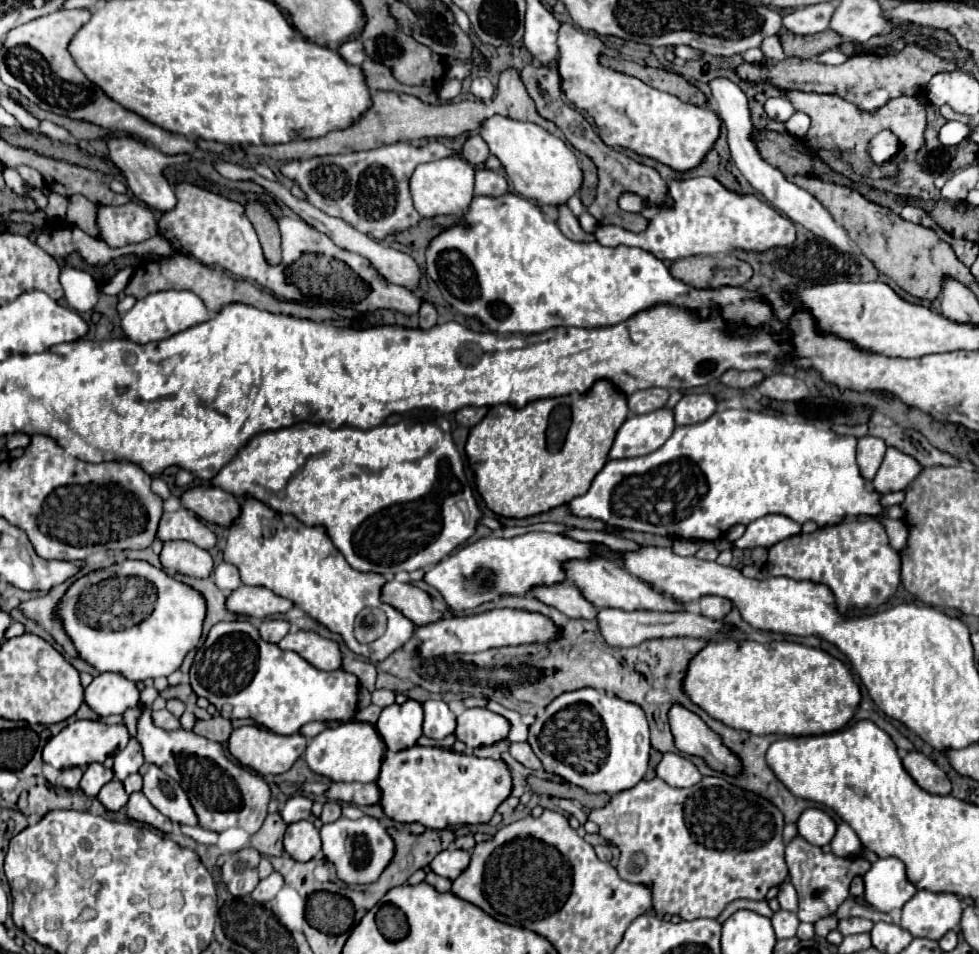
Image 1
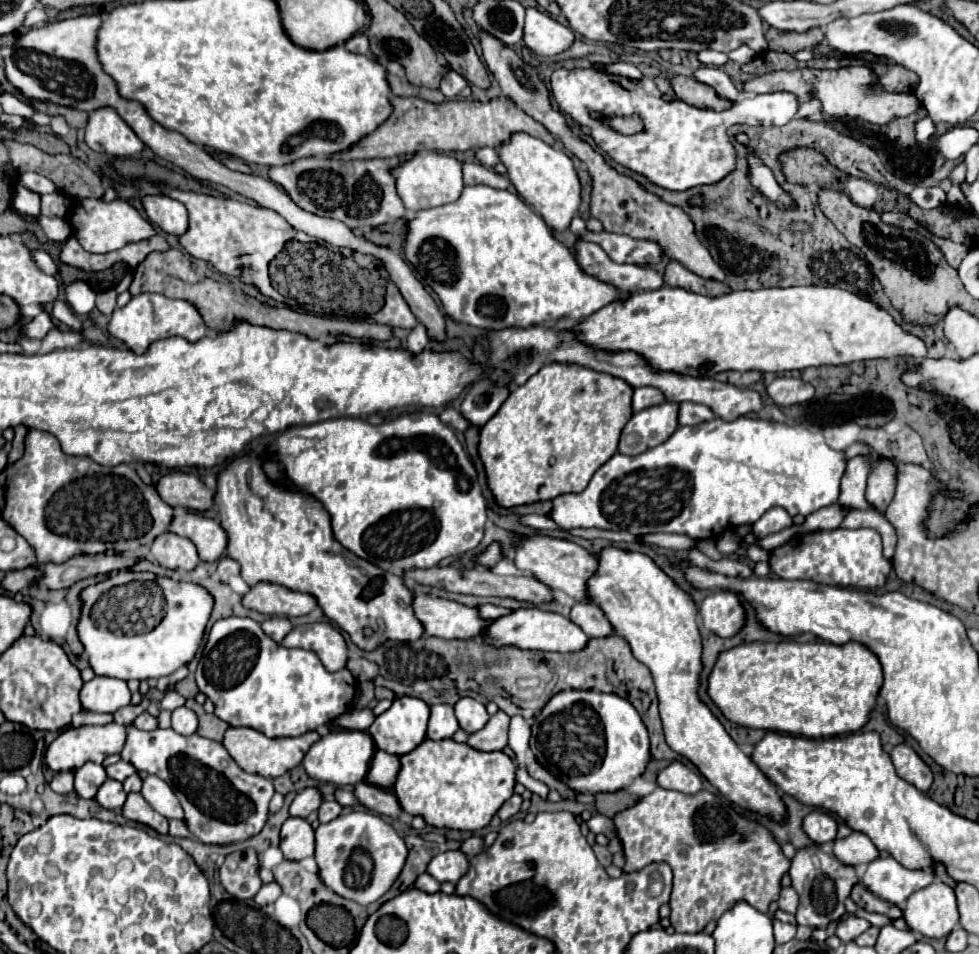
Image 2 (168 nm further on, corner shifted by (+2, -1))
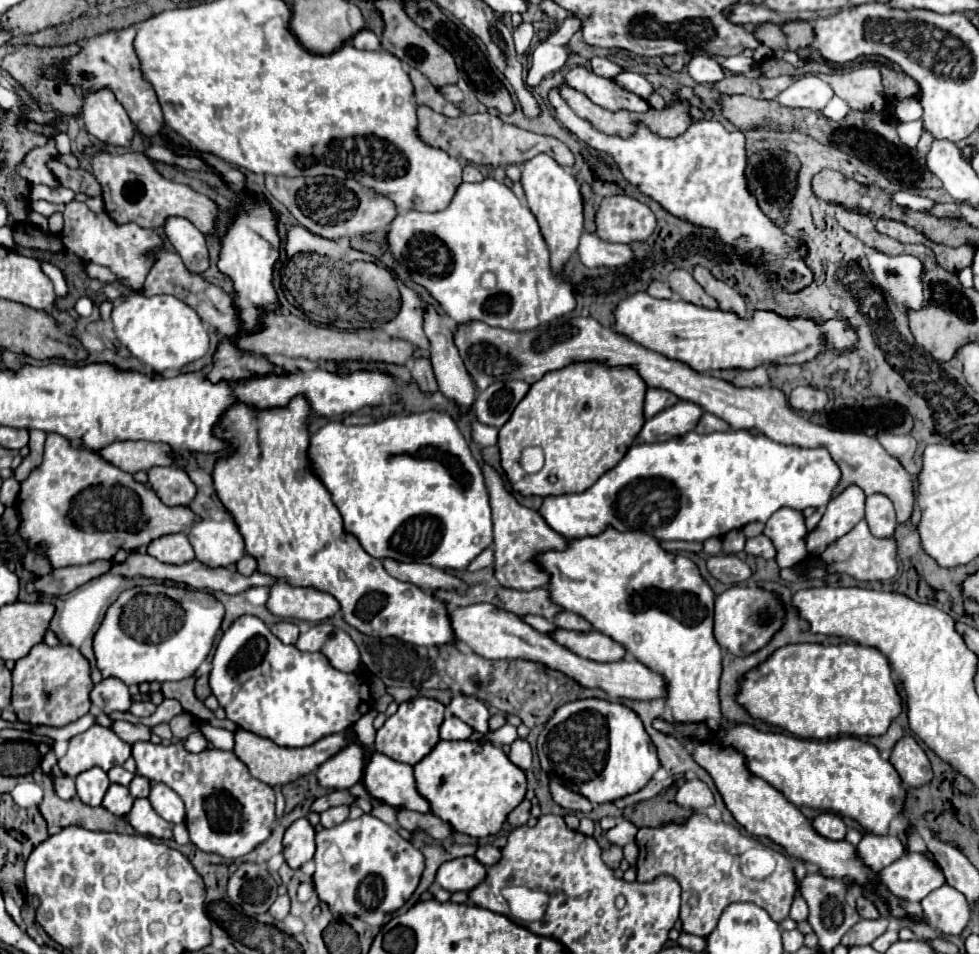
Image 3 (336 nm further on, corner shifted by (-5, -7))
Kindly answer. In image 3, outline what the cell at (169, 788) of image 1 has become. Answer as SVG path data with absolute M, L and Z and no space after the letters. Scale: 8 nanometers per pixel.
M152 784L150 796L148 796L152 808L170 824L180 824L186 820L184 802L182 798L164 784Z

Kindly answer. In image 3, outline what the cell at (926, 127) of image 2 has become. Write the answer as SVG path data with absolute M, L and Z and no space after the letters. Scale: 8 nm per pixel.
M916 120L916 122L898 122L900 140L908 148L914 148L924 132L926 132L926 128L924 128L924 122L922 120Z

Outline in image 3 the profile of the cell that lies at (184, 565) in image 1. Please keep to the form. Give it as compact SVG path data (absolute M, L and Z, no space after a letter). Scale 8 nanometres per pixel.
M170 534L158 540L152 540L148 554L166 564L186 564L196 558L186 534Z

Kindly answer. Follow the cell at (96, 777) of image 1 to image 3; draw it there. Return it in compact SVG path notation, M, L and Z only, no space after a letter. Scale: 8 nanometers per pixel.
M90 768L76 776L76 790L78 798L88 806L100 806L102 798L110 786L108 774L100 768Z

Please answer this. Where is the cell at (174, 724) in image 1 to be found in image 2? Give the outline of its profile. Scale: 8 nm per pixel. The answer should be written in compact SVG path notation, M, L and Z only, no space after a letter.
M143 712L133 720L133 726L139 730L155 730L157 728L157 718L153 718L151 714Z

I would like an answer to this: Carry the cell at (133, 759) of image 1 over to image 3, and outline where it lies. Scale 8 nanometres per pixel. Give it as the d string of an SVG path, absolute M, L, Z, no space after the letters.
M114 766L114 768L108 772L108 778L110 778L110 782L114 782L114 784L128 786L128 784L132 782L134 774L132 774L132 772L128 772L128 770L124 770L122 766Z

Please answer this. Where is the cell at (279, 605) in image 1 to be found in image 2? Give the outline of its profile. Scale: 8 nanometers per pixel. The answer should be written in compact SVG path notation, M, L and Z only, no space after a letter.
M259 582L243 596L243 606L257 610L261 614L275 616L305 616L317 608L317 598L313 594L295 592L279 584Z

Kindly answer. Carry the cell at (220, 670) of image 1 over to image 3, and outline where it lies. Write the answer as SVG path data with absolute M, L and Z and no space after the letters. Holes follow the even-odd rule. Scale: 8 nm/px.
M240 616L222 634L212 660L210 688L212 688L212 694L218 698L220 706L226 710L228 720L232 720L234 724L238 724L240 728L248 732L270 738L278 746L290 746L290 748L310 746L328 734L344 732L364 712L372 708L370 688L366 680L362 680L358 674L346 674L336 670L328 662L328 658L324 658L324 654L320 652L310 654L310 652L298 650L296 646L282 644L268 630L268 626L256 616ZM264 660L268 660L272 666L270 674L264 674L264 668L262 668Z

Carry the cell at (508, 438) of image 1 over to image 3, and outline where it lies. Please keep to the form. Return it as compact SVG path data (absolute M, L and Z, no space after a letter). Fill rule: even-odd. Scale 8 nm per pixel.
M596 362L572 364L564 370L552 370L544 374L536 384L530 386L528 394L512 412L510 420L500 428L498 448L500 448L500 464L512 482L512 488L522 496L558 496L558 494L576 494L588 490L604 472L616 466L624 454L632 448L636 434L644 424L644 394L646 384L632 368L608 368ZM528 446L540 446L544 450L546 462L538 474L526 474L518 464L520 452ZM520 470L520 474L516 474ZM550 476L556 480L550 482Z

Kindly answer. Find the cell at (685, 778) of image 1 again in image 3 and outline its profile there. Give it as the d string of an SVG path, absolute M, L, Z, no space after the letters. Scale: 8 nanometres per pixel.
M688 778L684 780L684 784L678 788L676 792L676 802L680 806L692 808L692 810L704 810L708 806L714 804L714 796L710 792L710 788L698 780L698 778Z

